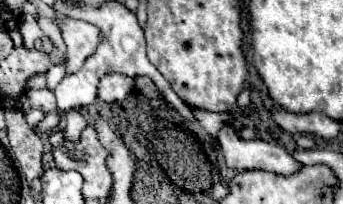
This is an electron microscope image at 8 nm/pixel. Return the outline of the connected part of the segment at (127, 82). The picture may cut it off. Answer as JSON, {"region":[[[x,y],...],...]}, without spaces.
{"region":[[[122,73],[104,75],[98,83],[98,99],[106,103],[122,103],[134,89],[134,79]]]}

